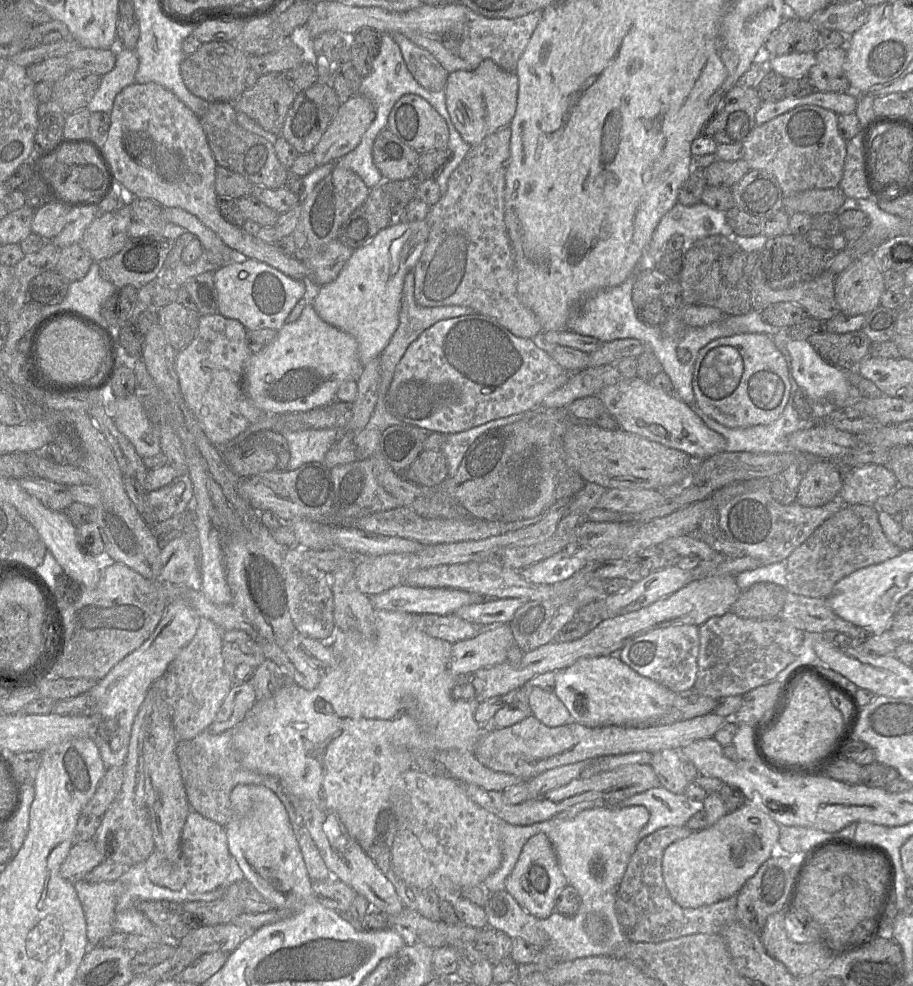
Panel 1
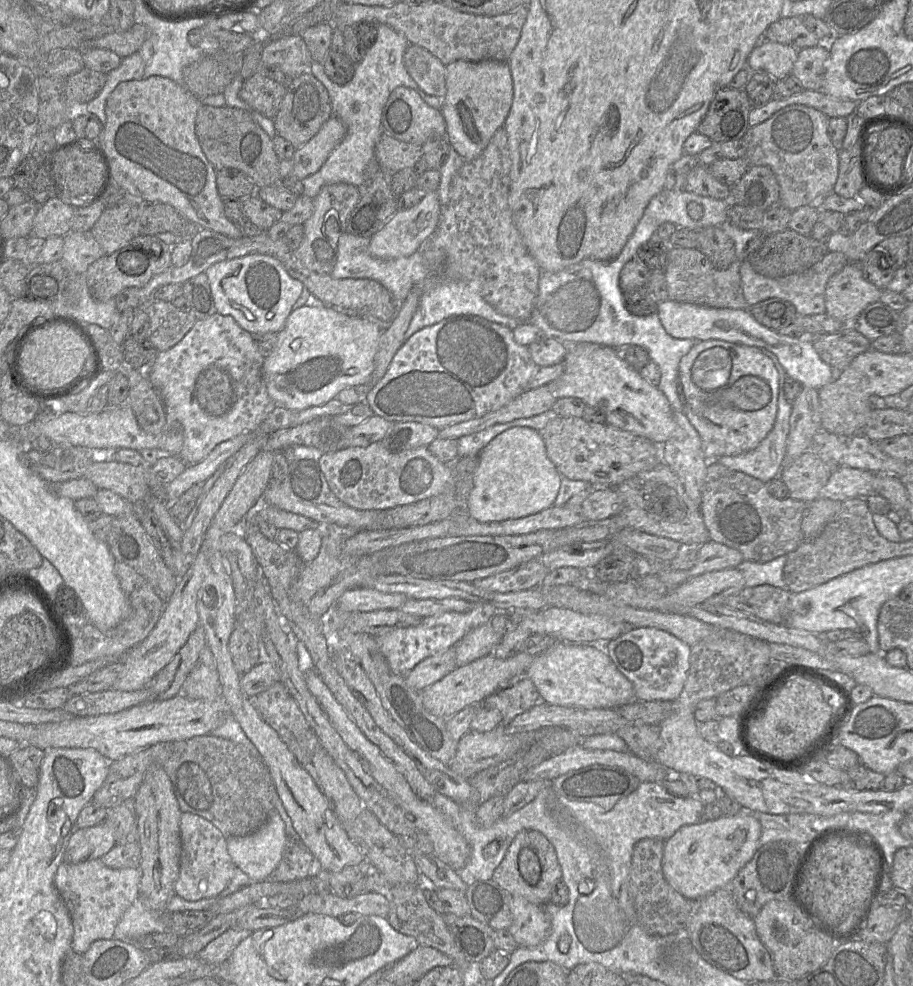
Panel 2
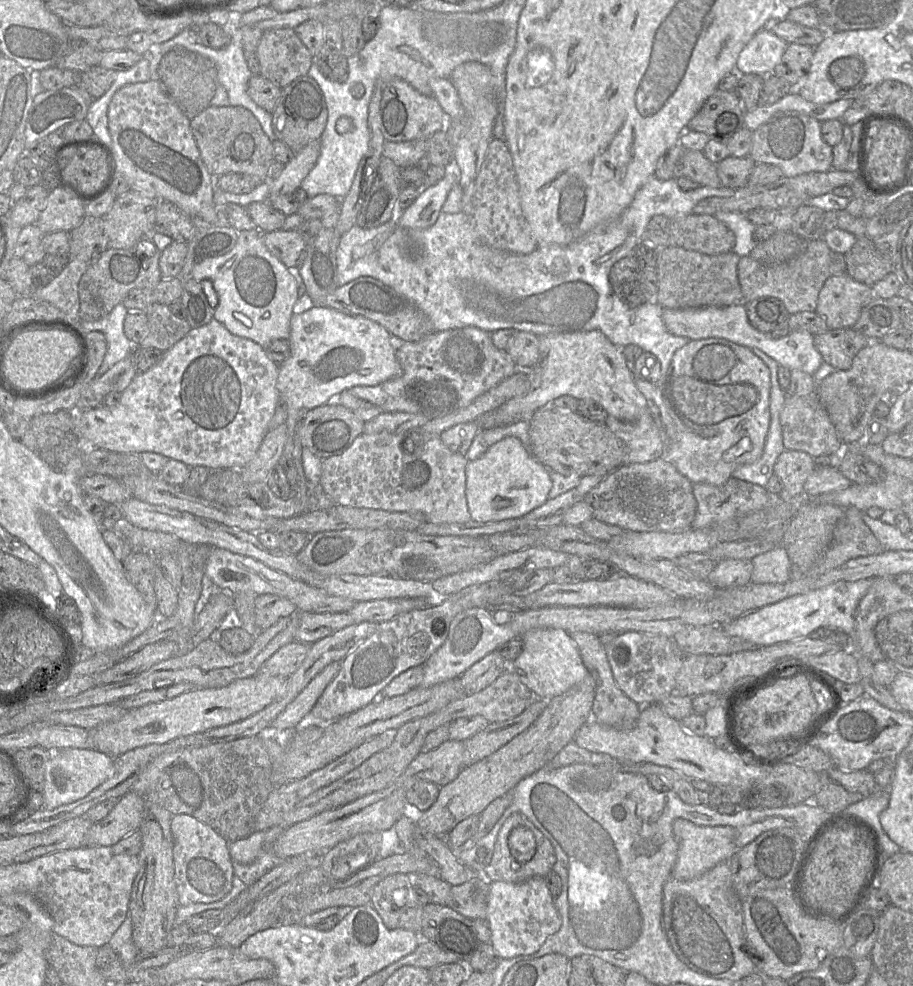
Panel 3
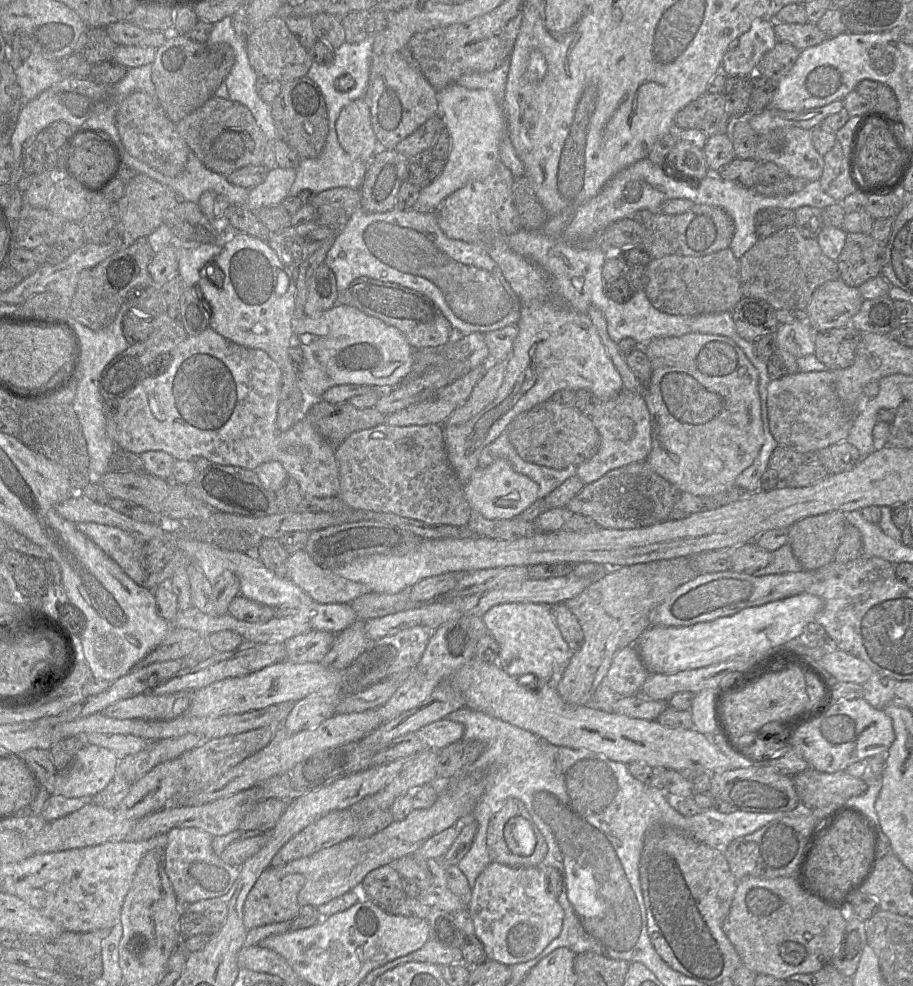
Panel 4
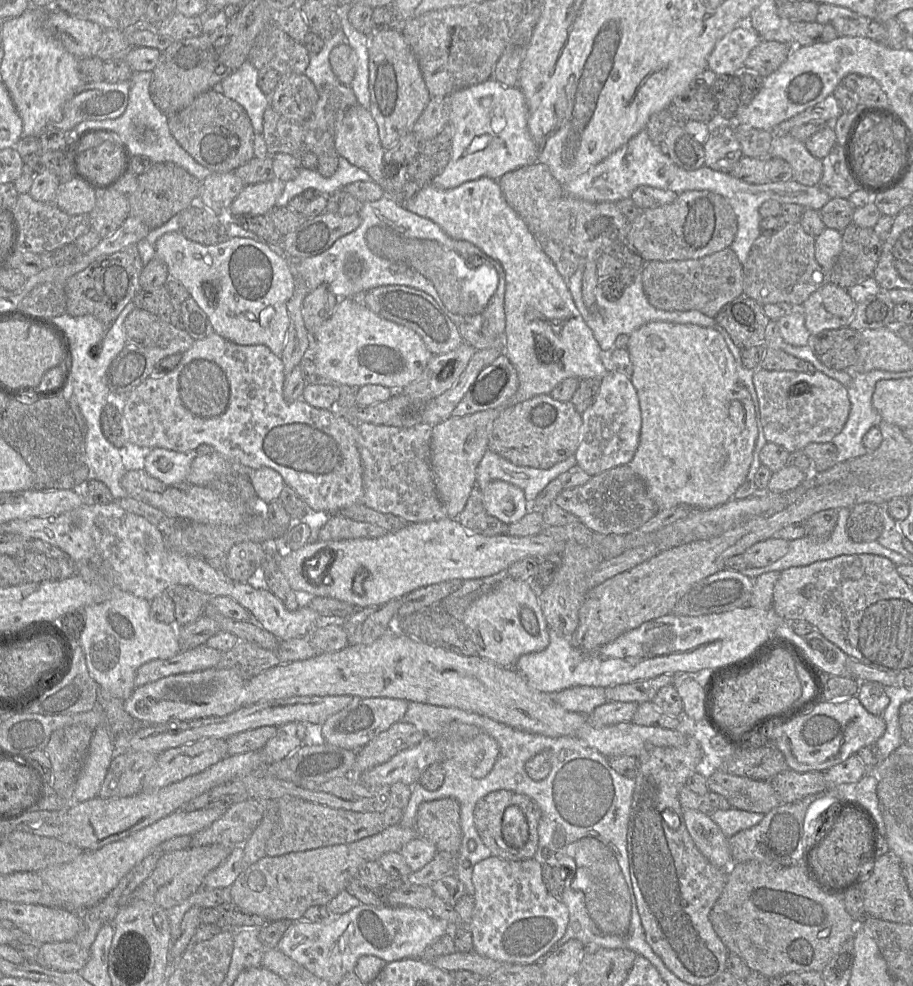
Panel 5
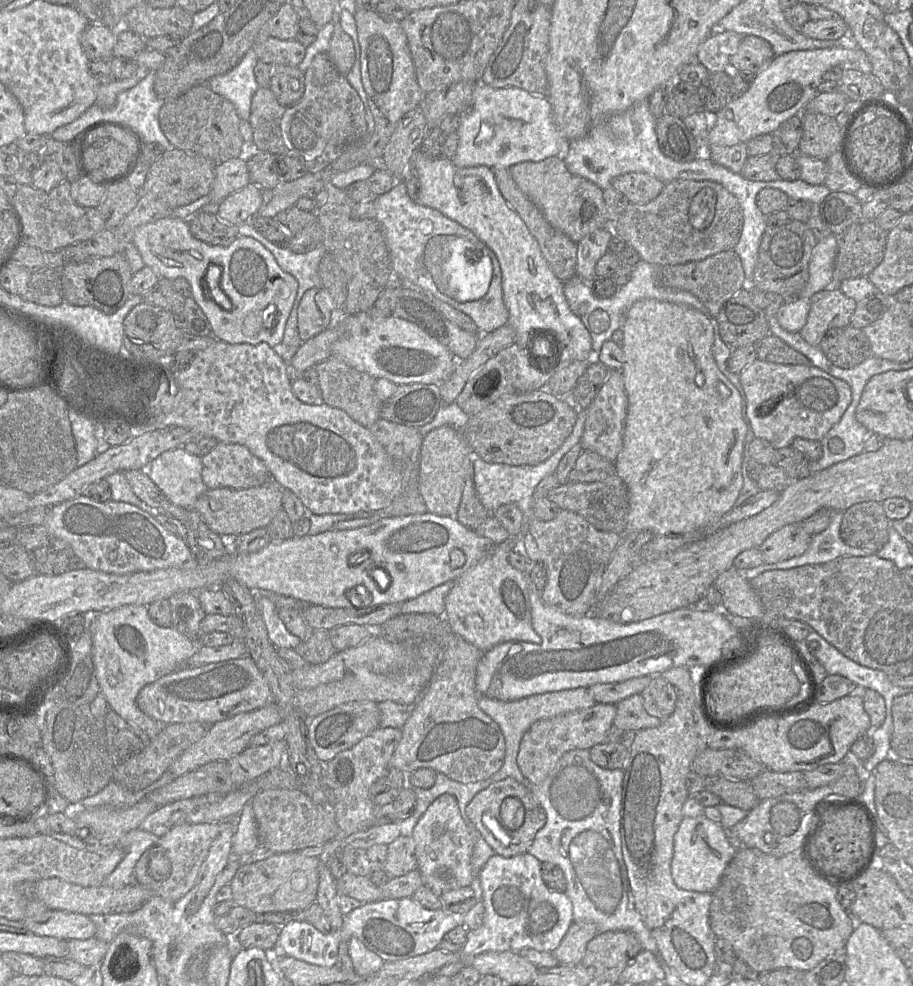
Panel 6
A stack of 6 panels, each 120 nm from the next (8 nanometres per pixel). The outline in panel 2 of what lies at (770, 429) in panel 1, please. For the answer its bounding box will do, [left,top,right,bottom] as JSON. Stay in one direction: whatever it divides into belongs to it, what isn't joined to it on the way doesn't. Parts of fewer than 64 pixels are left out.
[717,349,792,483]

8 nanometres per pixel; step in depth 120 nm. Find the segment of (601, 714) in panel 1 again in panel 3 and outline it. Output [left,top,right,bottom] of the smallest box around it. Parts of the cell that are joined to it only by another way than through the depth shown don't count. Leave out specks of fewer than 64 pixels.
[508,629,588,701]

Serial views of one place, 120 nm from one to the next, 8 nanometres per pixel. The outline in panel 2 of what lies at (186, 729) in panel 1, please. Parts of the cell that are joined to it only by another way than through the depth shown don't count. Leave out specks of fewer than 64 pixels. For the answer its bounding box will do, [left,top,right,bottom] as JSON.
[180,645,222,701]

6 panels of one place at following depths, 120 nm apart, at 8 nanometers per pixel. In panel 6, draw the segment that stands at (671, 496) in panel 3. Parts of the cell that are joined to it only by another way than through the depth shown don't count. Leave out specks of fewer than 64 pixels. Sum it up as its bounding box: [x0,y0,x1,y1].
[547,473,629,535]

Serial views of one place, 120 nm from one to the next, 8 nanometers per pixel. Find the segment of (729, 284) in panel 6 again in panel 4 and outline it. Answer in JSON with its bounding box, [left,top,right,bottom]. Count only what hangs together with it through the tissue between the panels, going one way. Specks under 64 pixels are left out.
[644,249,743,316]

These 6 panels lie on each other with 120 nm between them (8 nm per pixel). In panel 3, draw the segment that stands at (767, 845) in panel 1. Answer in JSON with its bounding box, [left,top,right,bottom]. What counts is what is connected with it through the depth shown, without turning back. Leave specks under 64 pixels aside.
[671,818,738,881]

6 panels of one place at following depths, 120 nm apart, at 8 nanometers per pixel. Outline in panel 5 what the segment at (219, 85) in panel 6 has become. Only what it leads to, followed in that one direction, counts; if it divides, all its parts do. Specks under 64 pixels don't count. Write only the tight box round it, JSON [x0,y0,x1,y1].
[221,60,270,133]

